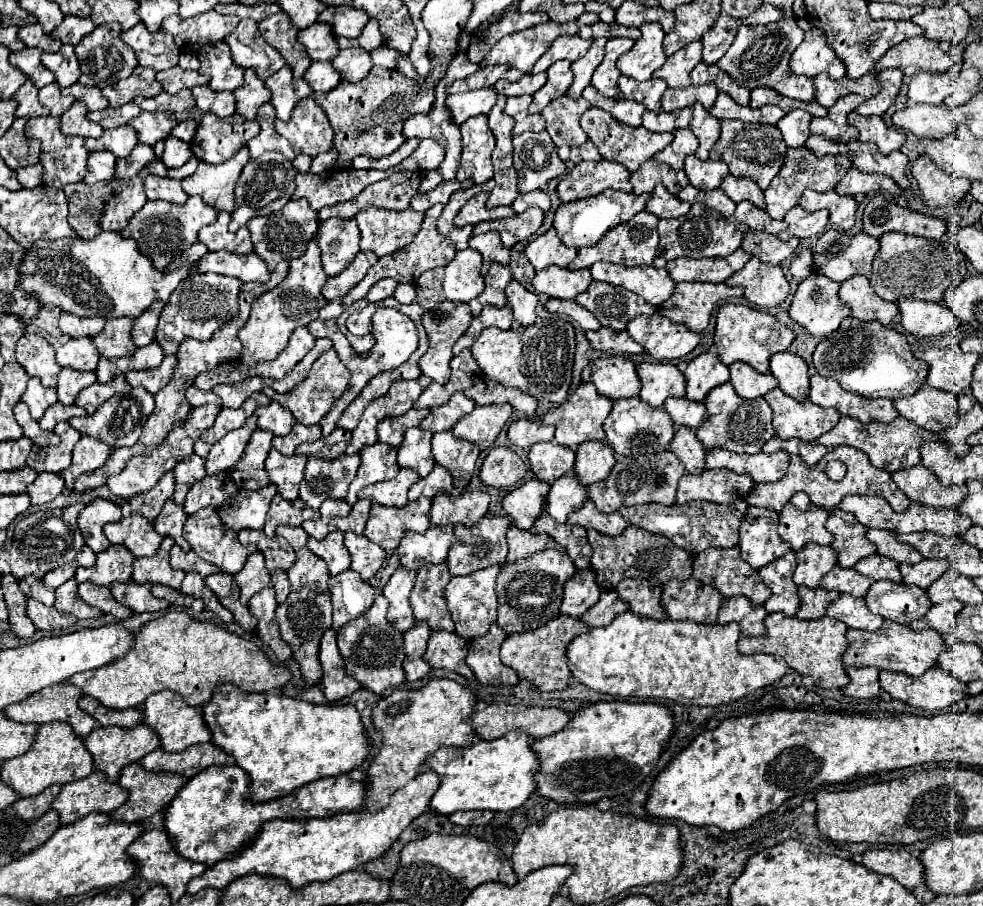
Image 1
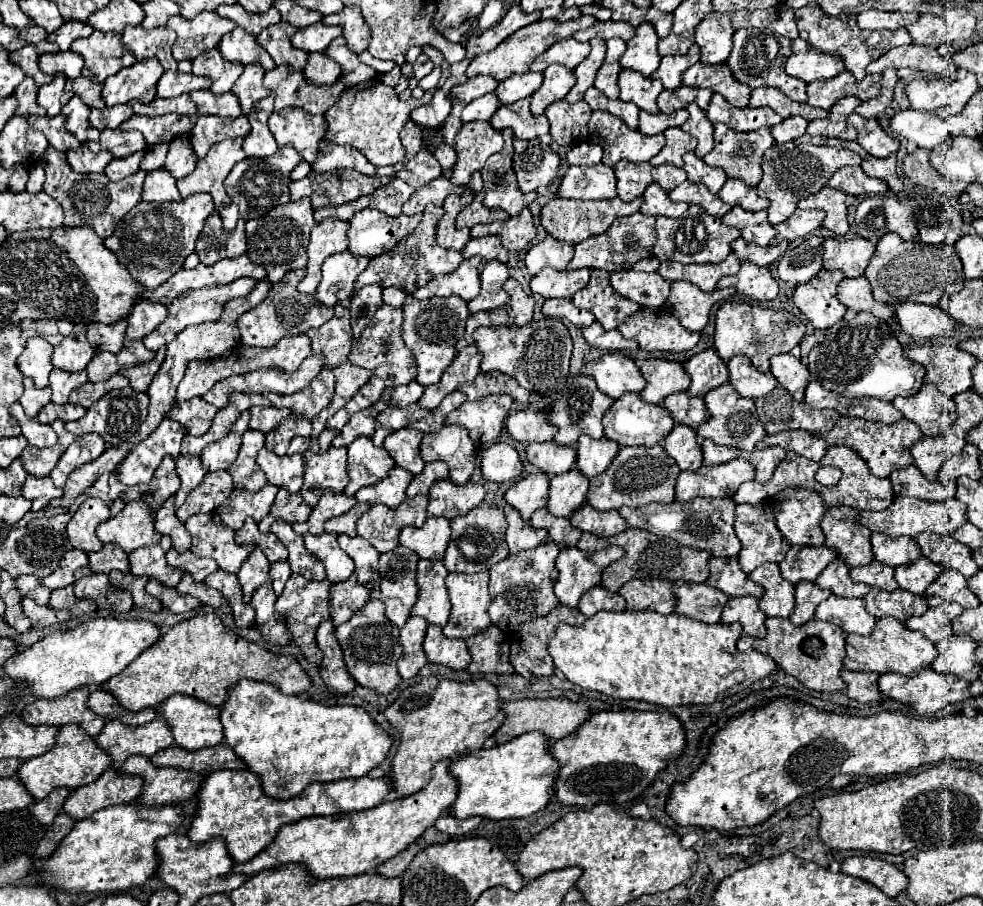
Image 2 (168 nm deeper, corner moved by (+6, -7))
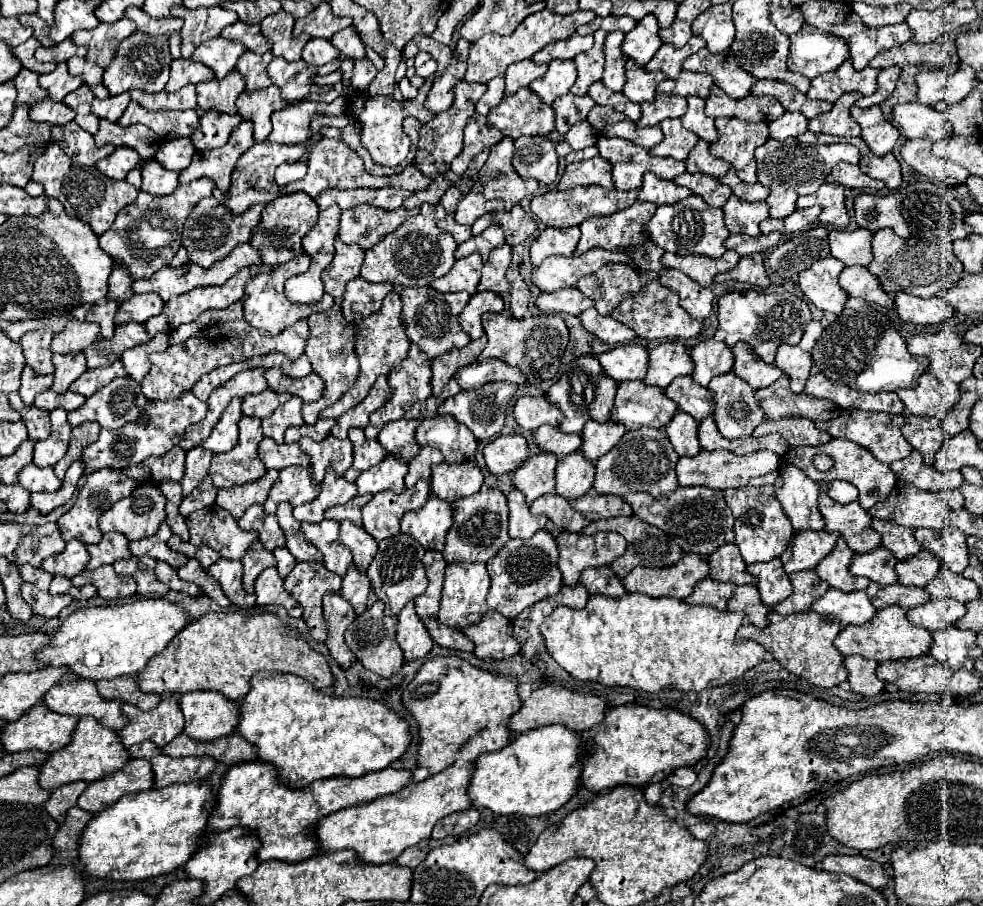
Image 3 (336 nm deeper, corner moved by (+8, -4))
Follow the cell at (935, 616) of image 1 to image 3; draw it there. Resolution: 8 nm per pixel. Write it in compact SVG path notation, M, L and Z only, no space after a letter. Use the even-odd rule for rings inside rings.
M932 599L920 607L908 609L906 615L912 623L928 629L928 631L936 631L936 629L946 629L948 625L956 623L960 617L964 617L966 607L964 603L956 601L956 599Z

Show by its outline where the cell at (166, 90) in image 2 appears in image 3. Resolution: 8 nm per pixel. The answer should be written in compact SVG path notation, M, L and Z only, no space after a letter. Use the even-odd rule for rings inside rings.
M176 59L170 65L170 81L166 85L166 91L180 91L188 83L200 83L214 79L214 73L204 63L198 63L194 59Z

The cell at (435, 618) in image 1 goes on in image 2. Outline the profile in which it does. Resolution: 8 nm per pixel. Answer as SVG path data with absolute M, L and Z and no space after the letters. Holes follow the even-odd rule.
M420 560L418 562L418 600L412 606L412 616L422 616L428 624L444 626L450 614L450 600L444 578L448 570L442 562Z

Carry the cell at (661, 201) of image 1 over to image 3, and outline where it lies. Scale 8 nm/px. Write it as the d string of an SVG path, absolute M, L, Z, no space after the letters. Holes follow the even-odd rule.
M646 173L638 193L638 201L650 201L656 205L664 205L664 203L672 205L672 203L678 203L680 199L686 199L688 195L692 195L692 191L688 191L686 187L680 187L674 181L660 179L654 173Z

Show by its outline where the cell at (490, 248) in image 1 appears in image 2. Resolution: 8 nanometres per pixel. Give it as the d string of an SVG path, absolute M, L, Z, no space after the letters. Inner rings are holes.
M486 236L486 238L472 238L464 250L462 250L464 258L472 258L472 256L480 256L482 262L490 262L490 260L498 260L498 262L508 262L508 252L502 248L498 236Z

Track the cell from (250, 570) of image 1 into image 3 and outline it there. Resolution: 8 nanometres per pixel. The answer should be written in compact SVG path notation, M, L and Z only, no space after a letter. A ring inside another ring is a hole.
M256 539L256 541L250 545L250 549L244 553L242 565L244 565L244 589L246 589L246 593L254 593L256 577L258 577L266 567L274 567L274 565L276 565L276 559L274 559L272 551L264 549L264 545Z

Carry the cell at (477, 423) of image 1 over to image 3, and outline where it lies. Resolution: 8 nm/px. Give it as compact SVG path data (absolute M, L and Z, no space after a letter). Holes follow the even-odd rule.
M500 381L500 383L486 383L478 389L472 389L472 391L460 391L458 395L454 397L448 397L440 407L438 407L438 413L444 415L452 415L458 423L464 423L472 435L480 441L484 439L492 439L496 437L502 427L504 427L504 419L506 419L506 409L508 409L508 403L512 401L512 397L516 395L516 385L514 383L508 383L508 381Z

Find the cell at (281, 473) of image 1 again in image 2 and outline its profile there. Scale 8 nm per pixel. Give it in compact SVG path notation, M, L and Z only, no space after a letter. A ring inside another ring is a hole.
M262 448L258 452L256 462L266 474L266 480L270 484L286 488L290 494L296 494L302 488L302 472L304 472L302 454L276 456L274 452L268 452L266 448Z

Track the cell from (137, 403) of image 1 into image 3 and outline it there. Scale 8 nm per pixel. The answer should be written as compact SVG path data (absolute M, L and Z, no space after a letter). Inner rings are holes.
M118 377L88 397L82 407L70 411L68 423L76 427L84 421L98 421L106 429L122 429L122 425L136 421L146 403L148 399L134 379Z

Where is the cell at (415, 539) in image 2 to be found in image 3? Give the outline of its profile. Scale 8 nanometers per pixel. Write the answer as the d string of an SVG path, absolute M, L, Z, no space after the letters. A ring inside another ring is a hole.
M430 495L424 507L416 511L408 511L402 517L402 531L412 535L424 549L442 551L444 537L452 527L452 507L444 499L436 499Z

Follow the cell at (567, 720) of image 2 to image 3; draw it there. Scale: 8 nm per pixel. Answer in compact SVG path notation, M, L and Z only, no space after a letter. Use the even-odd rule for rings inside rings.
M546 685L536 689L520 707L518 713L514 713L508 721L508 727L512 733L520 735L524 731L530 729L538 729L544 725L554 725L554 723L562 723L574 731L586 731L592 729L594 725L600 725L604 719L604 711L606 711L606 701L598 695L590 695L590 693L578 693L578 691L570 691L566 687L560 685Z

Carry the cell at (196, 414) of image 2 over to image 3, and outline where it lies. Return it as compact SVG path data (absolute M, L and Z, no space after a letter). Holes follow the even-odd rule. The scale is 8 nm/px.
M186 391L180 399L172 401L148 401L148 405L140 411L138 419L130 425L124 425L122 429L100 429L98 439L84 449L80 459L84 461L84 473L100 471L104 467L124 469L130 465L136 465L144 461L150 455L164 455L168 449L180 443L184 429L192 423L198 423L204 419L208 411L208 405L200 401L194 393Z

